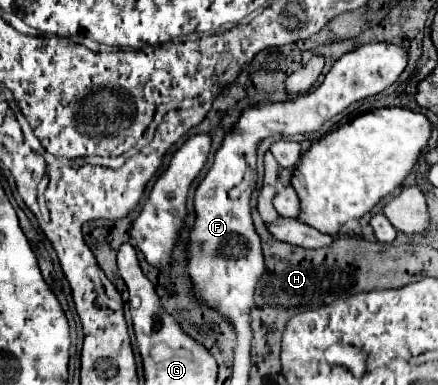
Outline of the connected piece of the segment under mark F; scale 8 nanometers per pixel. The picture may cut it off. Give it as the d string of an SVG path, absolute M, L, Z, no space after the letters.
M393 42L363 44L363 46L355 48L353 52L343 54L333 64L319 88L315 88L313 92L307 92L295 100L289 100L289 102L261 102L261 104L247 108L241 114L235 128L225 136L221 148L215 154L213 166L209 168L205 180L197 186L197 192L195 192L197 220L195 220L195 228L189 236L189 240L191 240L189 242L189 276L195 284L195 294L199 298L203 298L209 306L217 308L223 316L227 316L233 322L235 330L237 330L237 308L253 308L255 288L265 272L265 256L261 252L261 238L257 236L257 230L255 230L253 218L251 218L251 196L253 196L253 190L257 184L257 154L255 154L257 142L261 142L269 136L287 138L287 136L311 134L315 130L319 130L327 120L331 120L333 116L343 112L349 104L369 98L369 96L375 96L375 94L383 92L385 88L389 88L401 76L401 72L407 68L407 64L409 64L409 54L399 44L393 44Z

